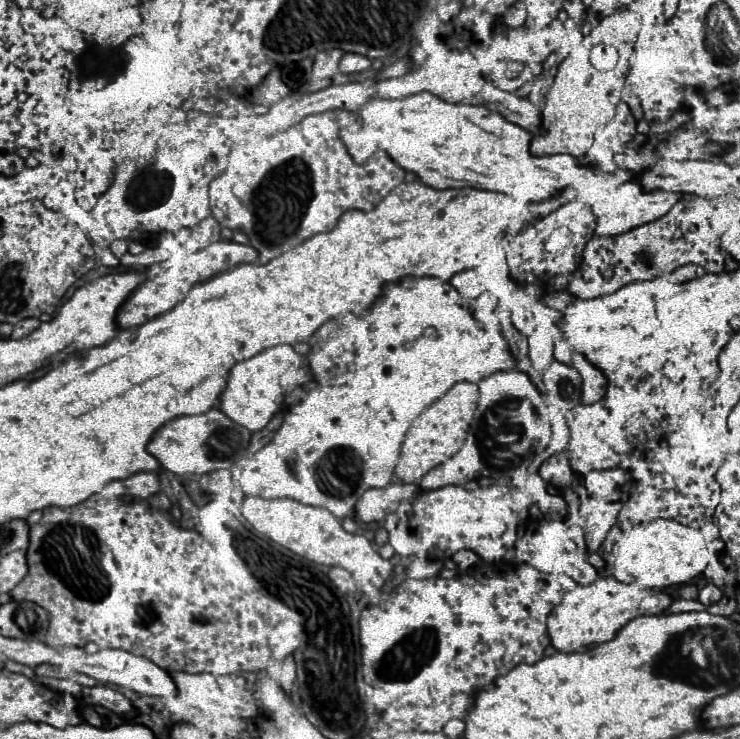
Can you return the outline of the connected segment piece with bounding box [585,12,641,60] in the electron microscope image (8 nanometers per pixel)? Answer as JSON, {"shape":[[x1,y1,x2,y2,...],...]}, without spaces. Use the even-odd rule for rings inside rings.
{"shape":[[617,12,613,16,601,18,601,22,585,36,585,44,611,44,621,52,621,58,627,60,639,26,641,18,635,12]]}

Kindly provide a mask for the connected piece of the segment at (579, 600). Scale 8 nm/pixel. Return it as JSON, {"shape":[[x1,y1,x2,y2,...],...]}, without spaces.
{"shape":[[601,576,587,586,575,586,565,592,559,606,555,606,547,618,547,632,551,646,561,652,577,652,589,644,609,642,629,620,643,614,639,608,641,592,615,580,613,576]]}

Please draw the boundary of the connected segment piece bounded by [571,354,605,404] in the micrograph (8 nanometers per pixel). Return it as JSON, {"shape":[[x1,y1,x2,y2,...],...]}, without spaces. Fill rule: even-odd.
{"shape":[[575,354,571,364,579,370,581,374,581,396,585,404,593,404,599,402,605,396,605,374,595,368,595,364,591,364,585,356]]}

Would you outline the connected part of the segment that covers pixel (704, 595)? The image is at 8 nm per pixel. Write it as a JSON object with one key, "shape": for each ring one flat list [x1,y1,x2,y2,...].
{"shape":[[705,584,705,586,699,590,699,600,701,600,705,606,709,606,709,604,721,600,721,598,723,598,723,592,721,592,715,584]]}

